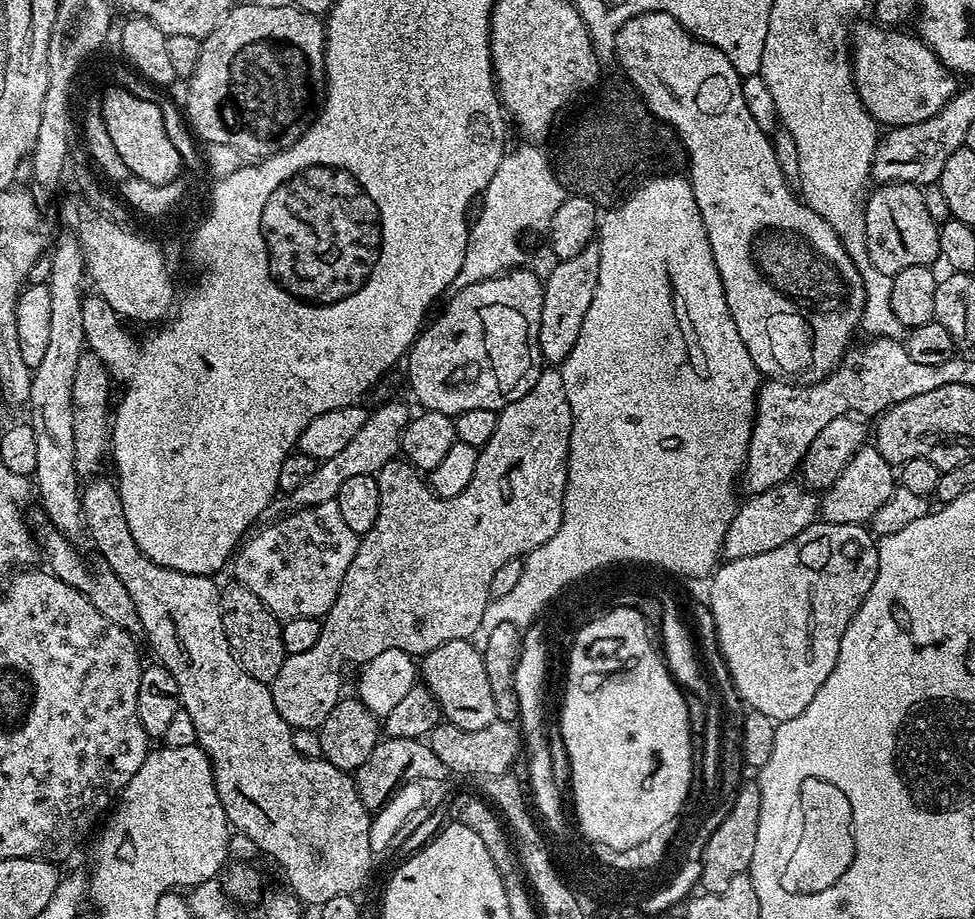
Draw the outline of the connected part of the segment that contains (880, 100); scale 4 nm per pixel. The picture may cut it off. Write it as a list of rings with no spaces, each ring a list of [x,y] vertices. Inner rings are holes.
[[[871,22],[872,24],[860,24],[851,29],[850,32],[850,63],[852,65],[852,80],[856,84],[856,93],[860,95],[860,101],[864,104],[864,109],[876,119],[877,125],[887,126],[888,128],[897,128],[898,126],[910,126],[914,122],[926,122],[926,118],[932,118],[934,114],[938,114],[938,110],[942,110],[944,106],[951,102],[953,96],[958,91],[956,85],[957,77],[949,72],[948,67],[936,57],[934,50],[930,50],[927,44],[920,39],[919,35],[908,32],[900,32],[904,30],[897,30],[895,27],[881,27],[879,23]]]

